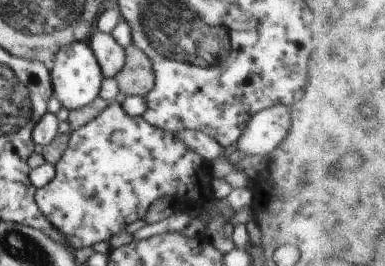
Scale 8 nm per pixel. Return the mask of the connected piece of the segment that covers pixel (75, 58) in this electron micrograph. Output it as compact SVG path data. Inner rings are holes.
M84 41L65 45L58 50L54 57L50 74L53 94L69 110L79 109L90 104L99 95L101 82L104 78L97 58L89 47L89 43L84 43Z

